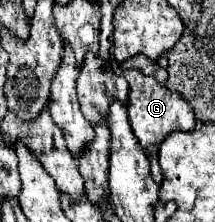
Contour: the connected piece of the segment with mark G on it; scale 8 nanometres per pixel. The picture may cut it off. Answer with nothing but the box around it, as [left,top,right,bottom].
[117,67,195,187]

